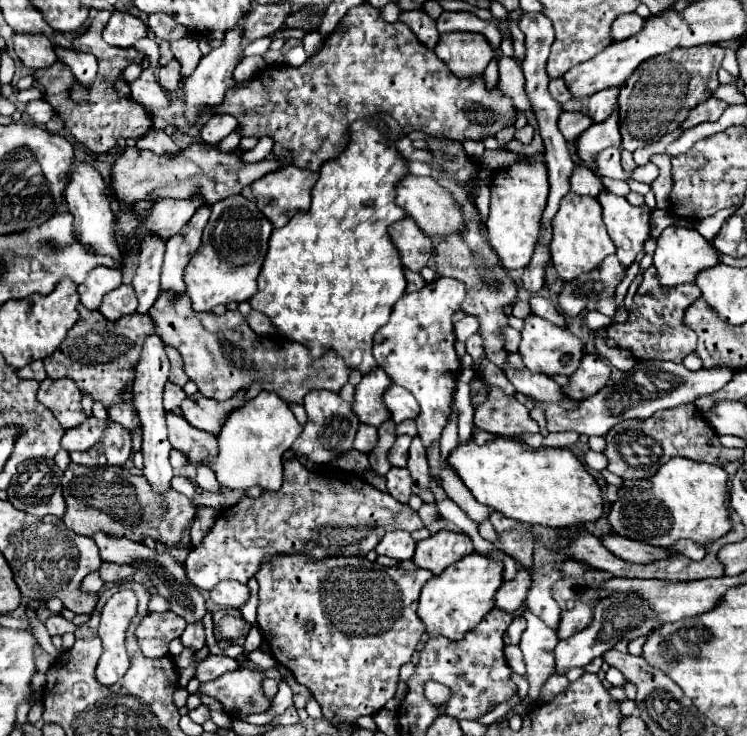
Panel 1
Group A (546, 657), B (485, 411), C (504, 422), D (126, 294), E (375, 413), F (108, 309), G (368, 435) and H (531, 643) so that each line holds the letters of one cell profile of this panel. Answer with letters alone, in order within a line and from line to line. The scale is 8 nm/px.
A H
B C
D F
E
G

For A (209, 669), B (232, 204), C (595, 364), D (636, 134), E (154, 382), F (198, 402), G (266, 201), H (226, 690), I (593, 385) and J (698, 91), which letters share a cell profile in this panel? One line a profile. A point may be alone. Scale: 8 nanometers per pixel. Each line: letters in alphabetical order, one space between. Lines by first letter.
A
B
C I
D J
E
F
G
H

